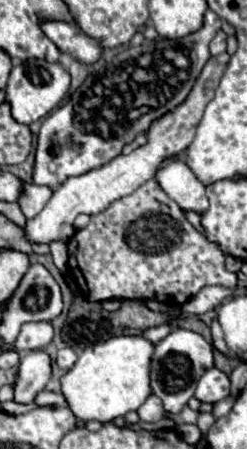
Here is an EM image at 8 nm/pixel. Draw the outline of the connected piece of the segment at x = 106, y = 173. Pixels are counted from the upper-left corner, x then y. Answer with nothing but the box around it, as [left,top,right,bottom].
[24,53,230,245]

